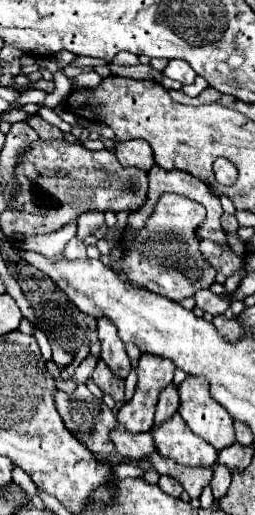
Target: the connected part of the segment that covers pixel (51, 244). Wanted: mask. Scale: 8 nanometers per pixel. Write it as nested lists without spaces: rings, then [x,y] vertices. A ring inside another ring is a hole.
[[[71,220],[59,232],[27,236],[27,240],[23,240],[23,250],[35,250],[45,256],[57,256],[61,248],[75,236],[75,232],[77,232],[77,220]]]

